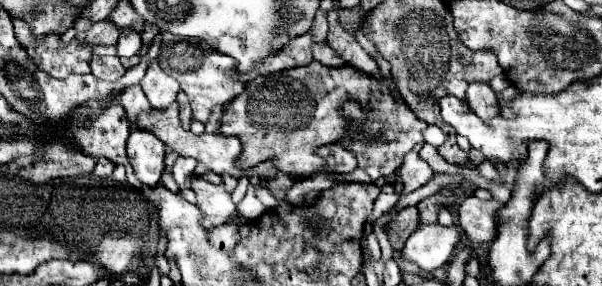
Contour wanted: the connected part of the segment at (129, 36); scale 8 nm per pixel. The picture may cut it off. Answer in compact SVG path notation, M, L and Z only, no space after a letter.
M123 28L117 42L117 56L135 56L141 50L141 34L133 28Z

